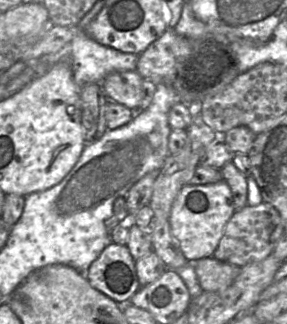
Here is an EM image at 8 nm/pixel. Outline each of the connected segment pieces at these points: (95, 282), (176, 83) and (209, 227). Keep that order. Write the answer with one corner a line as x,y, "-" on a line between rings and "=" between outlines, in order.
111,242
90,265
87,272
90,284
116,303
129,303
141,288
136,261
125,245
=
168,28
139,55
136,71
155,85
164,83
174,88
187,105
201,105
205,98
219,93
240,75
236,57
228,45
214,39
186,38
177,34
173,28
=
226,181
208,185
185,185
175,198
169,217
171,234
190,263
213,257
226,224
235,213
233,195

